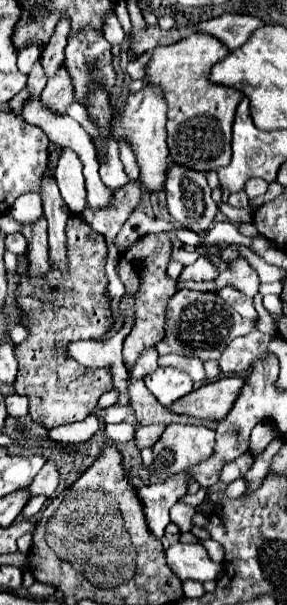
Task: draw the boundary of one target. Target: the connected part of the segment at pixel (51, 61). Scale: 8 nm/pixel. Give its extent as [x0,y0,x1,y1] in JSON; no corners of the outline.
[41,19,69,77]

